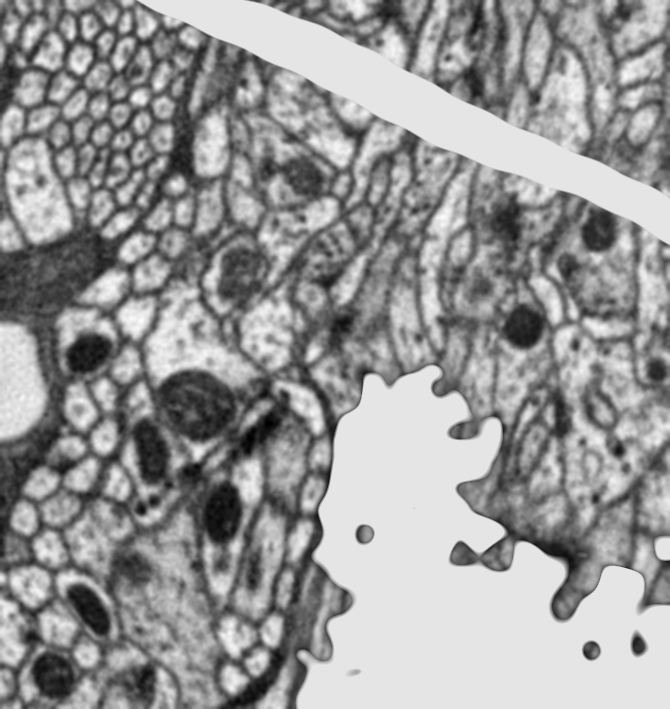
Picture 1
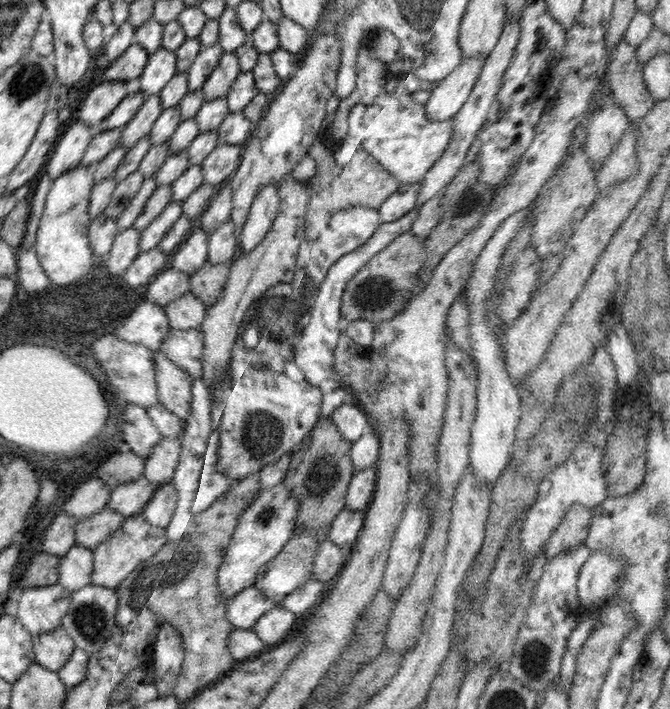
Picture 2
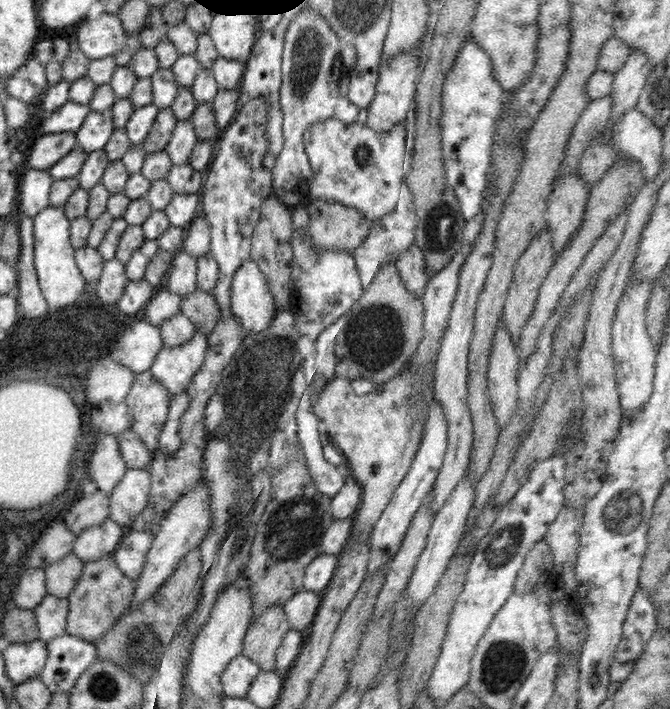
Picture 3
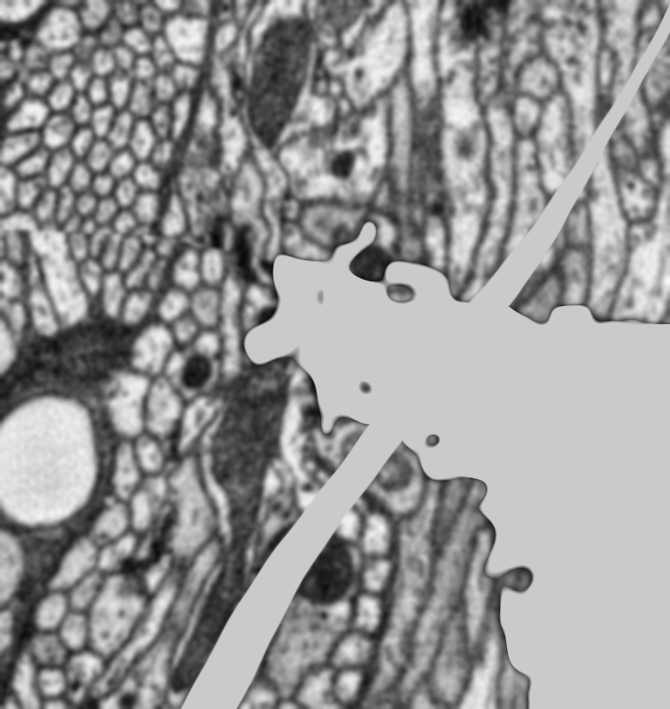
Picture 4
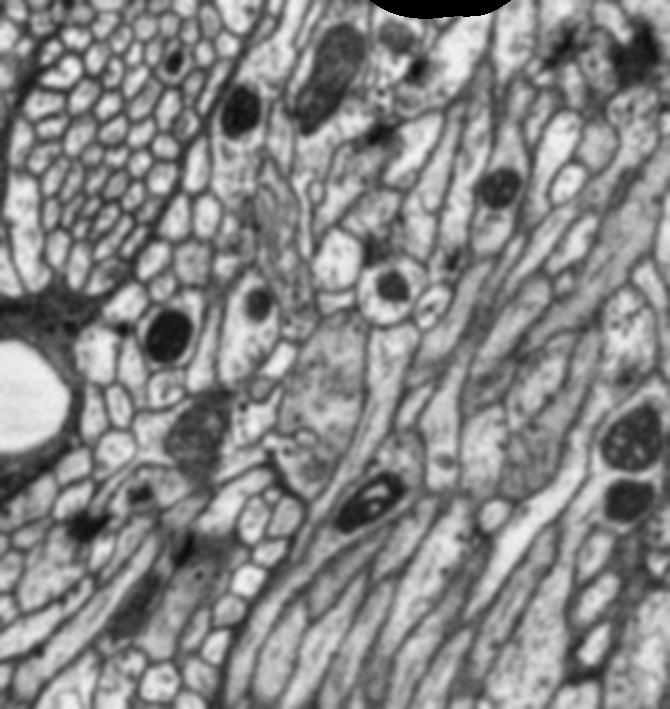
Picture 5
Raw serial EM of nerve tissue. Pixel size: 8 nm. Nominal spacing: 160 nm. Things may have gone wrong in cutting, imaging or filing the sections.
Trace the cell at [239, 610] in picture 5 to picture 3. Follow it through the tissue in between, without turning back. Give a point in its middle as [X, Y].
[302, 610]

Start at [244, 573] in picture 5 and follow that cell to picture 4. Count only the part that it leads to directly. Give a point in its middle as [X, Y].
[370, 610]

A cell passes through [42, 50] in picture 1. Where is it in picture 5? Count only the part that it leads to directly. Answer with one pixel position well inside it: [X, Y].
[68, 71]

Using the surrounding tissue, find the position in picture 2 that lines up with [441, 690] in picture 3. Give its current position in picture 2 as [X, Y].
[477, 681]

